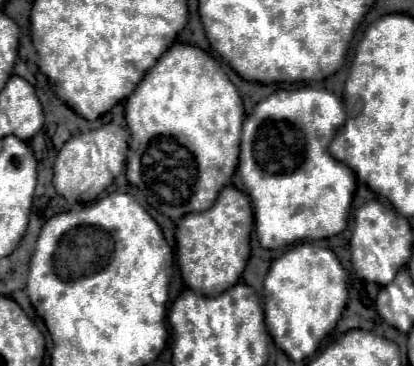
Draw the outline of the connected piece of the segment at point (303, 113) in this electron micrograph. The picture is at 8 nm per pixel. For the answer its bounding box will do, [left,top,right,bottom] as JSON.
[238,87,356,249]

